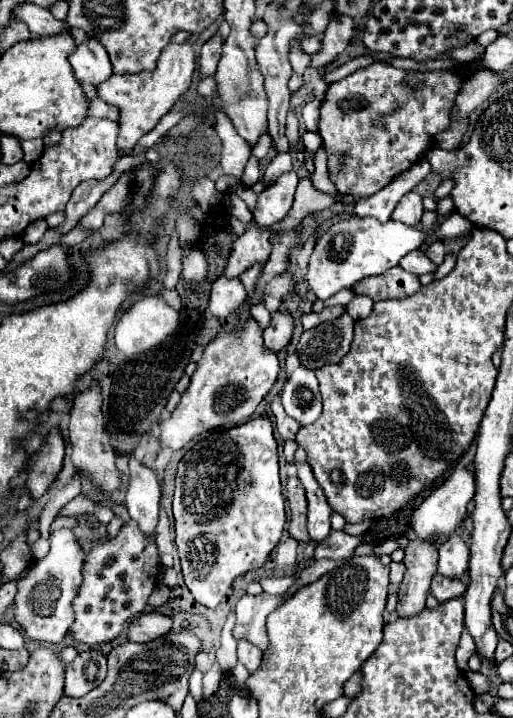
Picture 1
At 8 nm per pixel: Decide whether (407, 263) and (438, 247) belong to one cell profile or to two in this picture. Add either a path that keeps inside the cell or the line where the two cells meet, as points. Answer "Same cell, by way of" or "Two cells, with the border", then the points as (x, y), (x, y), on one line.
Two cells, with the border (425, 252), (425, 255), (434, 264), (437, 264), (438, 266)

